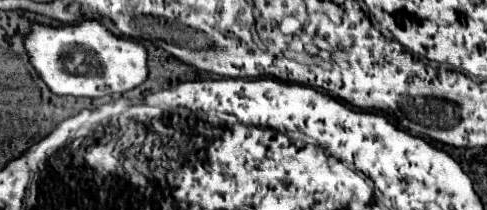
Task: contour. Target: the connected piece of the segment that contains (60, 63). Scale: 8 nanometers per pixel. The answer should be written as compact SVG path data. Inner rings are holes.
M83 20L65 26L33 22L23 38L23 46L37 76L57 96L101 98L123 94L141 86L149 74L147 48L141 42L115 36L99 20Z

